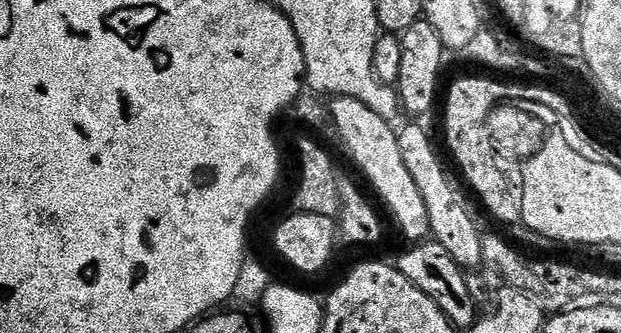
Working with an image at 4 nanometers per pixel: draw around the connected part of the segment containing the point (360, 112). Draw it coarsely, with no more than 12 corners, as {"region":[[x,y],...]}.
{"region":[[355,98],[334,128],[391,208],[407,242],[428,239],[426,200],[392,123]]}

